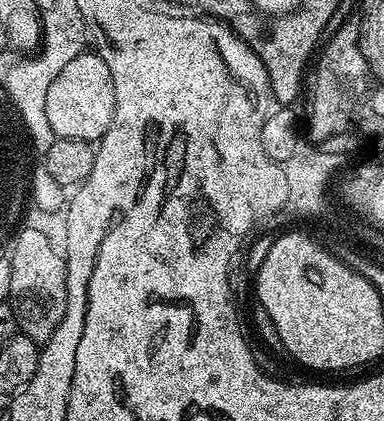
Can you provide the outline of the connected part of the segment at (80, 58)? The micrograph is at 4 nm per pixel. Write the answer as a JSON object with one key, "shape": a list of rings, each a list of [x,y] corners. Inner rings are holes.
{"shape":[[[96,51],[81,52],[67,66],[58,68],[47,90],[47,119],[57,138],[100,141],[113,121],[115,114],[115,82],[107,62]]]}

